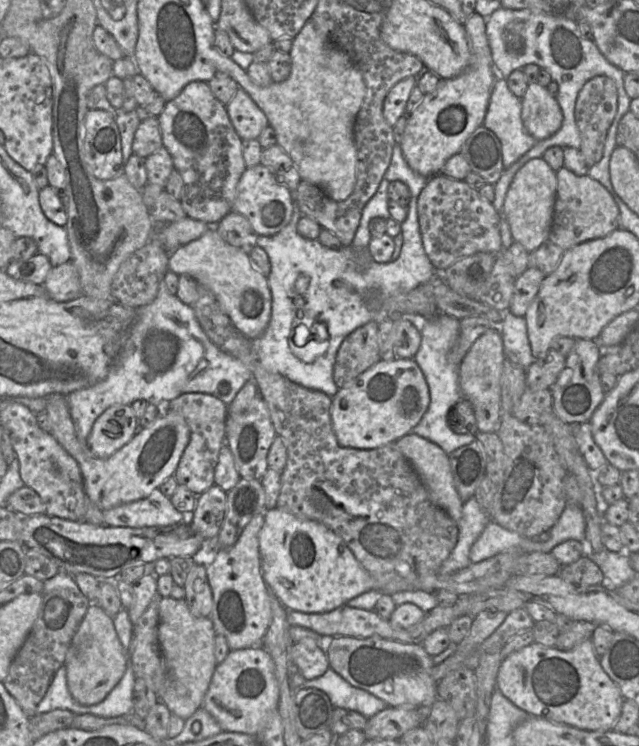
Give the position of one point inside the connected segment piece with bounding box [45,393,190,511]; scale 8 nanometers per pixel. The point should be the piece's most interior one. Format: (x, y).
(132, 473)

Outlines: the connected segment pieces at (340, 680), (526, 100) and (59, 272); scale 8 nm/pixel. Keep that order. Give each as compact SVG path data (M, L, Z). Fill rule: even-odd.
M331 667L319 678L306 680L300 688L316 688L325 692L334 708L356 711L370 718L388 704L361 688L352 686Z
M537 81L529 83L522 100L521 119L537 141L554 135L562 126L563 113L556 99Z
M71 261L52 267L43 287L56 302L66 302L83 295L78 272Z

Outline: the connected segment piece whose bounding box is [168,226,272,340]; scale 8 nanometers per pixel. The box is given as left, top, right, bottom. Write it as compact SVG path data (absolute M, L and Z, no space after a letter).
M210 226L197 240L171 252L168 270L178 276L188 274L210 290L236 329L248 339L260 337L267 328L272 303L267 278L254 266L249 254L227 244L215 226Z

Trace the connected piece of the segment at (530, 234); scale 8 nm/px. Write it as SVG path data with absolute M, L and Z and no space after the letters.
M532 158L515 174L506 193L502 214L506 218L515 242L520 243L529 253L537 249L548 237L553 215L557 191L557 177L550 165L542 158Z

